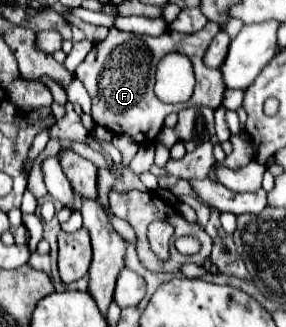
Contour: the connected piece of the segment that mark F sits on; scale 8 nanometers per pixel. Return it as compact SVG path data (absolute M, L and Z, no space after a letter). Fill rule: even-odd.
M207 23L197 33L179 33L179 31L167 29L159 37L135 35L135 33L127 33L111 27L107 39L95 43L89 55L85 57L85 61L75 69L75 77L85 85L87 93L91 95L93 121L107 127L115 135L129 135L137 143L151 143L155 135L161 131L163 119L169 113L179 113L183 107L191 107L191 105L205 105L205 107L217 109L223 101L223 91L225 91L223 75L219 69L209 69L203 63L203 55L207 53L207 47L215 35L217 35L215 23ZM167 51L169 53L181 51L189 55L193 61L197 85L195 85L193 97L187 103L167 105L155 97L155 91L153 91L155 65L163 55L167 55Z

